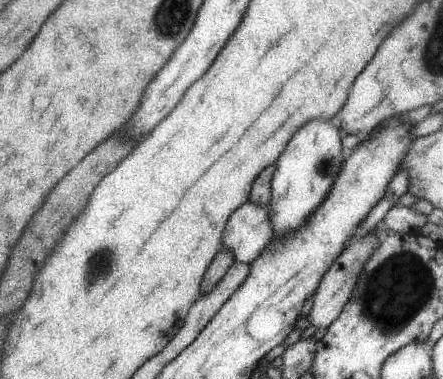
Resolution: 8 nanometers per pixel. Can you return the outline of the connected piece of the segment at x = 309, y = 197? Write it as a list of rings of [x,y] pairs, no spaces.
[[[318,118],[307,121],[287,143],[275,162],[272,199],[268,204],[274,238],[284,237],[298,229],[328,195],[347,154],[341,147],[343,136],[336,118]]]

